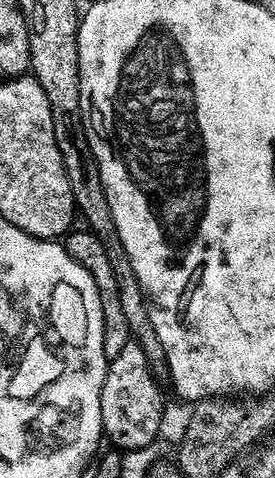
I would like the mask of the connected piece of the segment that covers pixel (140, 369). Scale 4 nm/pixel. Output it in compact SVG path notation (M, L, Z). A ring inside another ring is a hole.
M130 340L119 355L108 362L106 379L102 385L102 427L104 437L112 440L117 450L146 448L153 444L164 421L164 397L160 394L161 382L146 363L146 351L139 342Z

